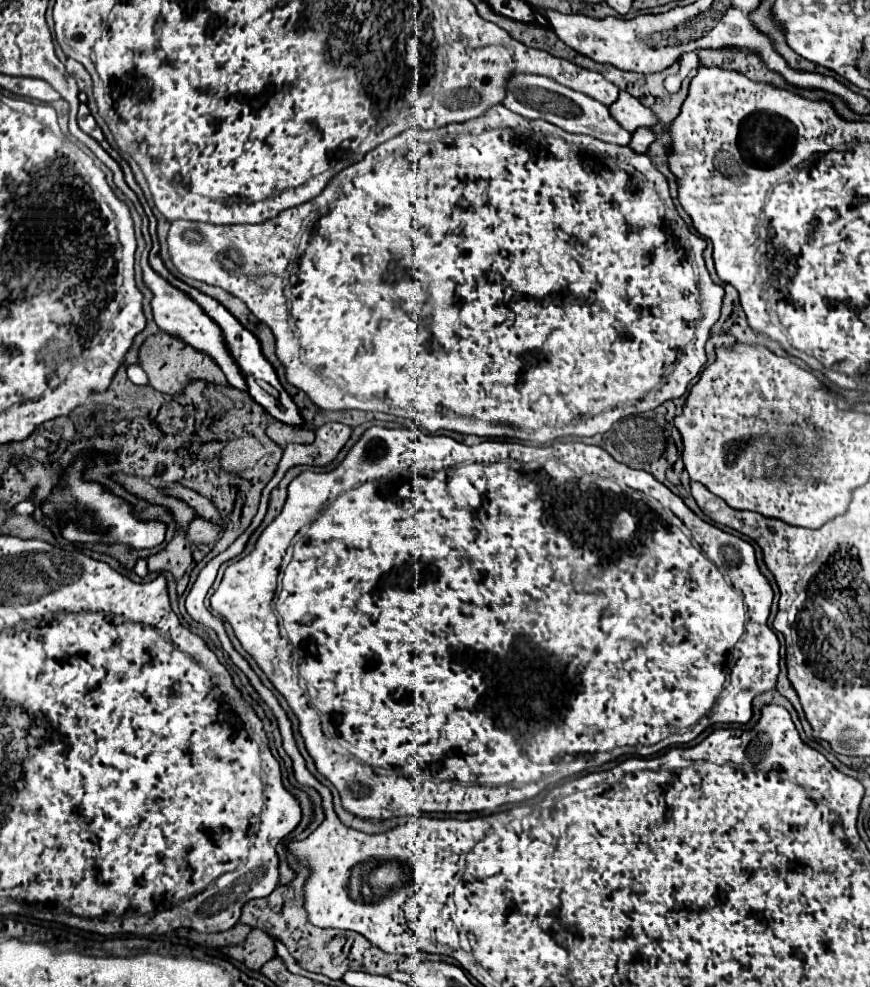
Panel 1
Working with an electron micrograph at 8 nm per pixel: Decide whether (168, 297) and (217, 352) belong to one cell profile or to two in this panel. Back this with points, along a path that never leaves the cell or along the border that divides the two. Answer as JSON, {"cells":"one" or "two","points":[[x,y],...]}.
{"cells":"one","points":[[173,302],[205,324]]}

